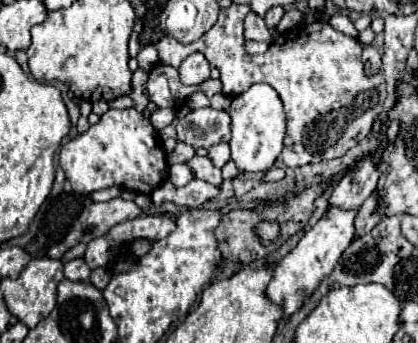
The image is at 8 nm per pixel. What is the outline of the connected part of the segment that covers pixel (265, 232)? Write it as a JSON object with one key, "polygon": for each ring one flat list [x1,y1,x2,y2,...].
{"polygon":[[261,221,255,225,255,233,259,235,263,245,271,245,279,237,279,223,277,221]]}

